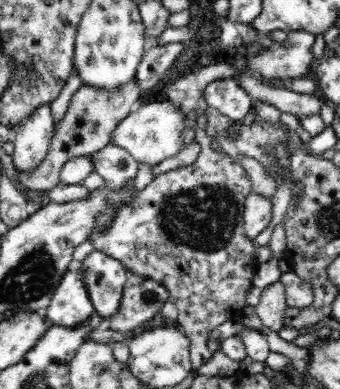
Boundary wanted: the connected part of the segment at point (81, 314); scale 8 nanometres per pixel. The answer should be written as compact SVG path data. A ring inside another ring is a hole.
M81 262L73 263L64 271L60 284L52 293L47 308L48 318L54 325L74 328L88 322L94 312L94 305L86 289L86 279L82 275Z

